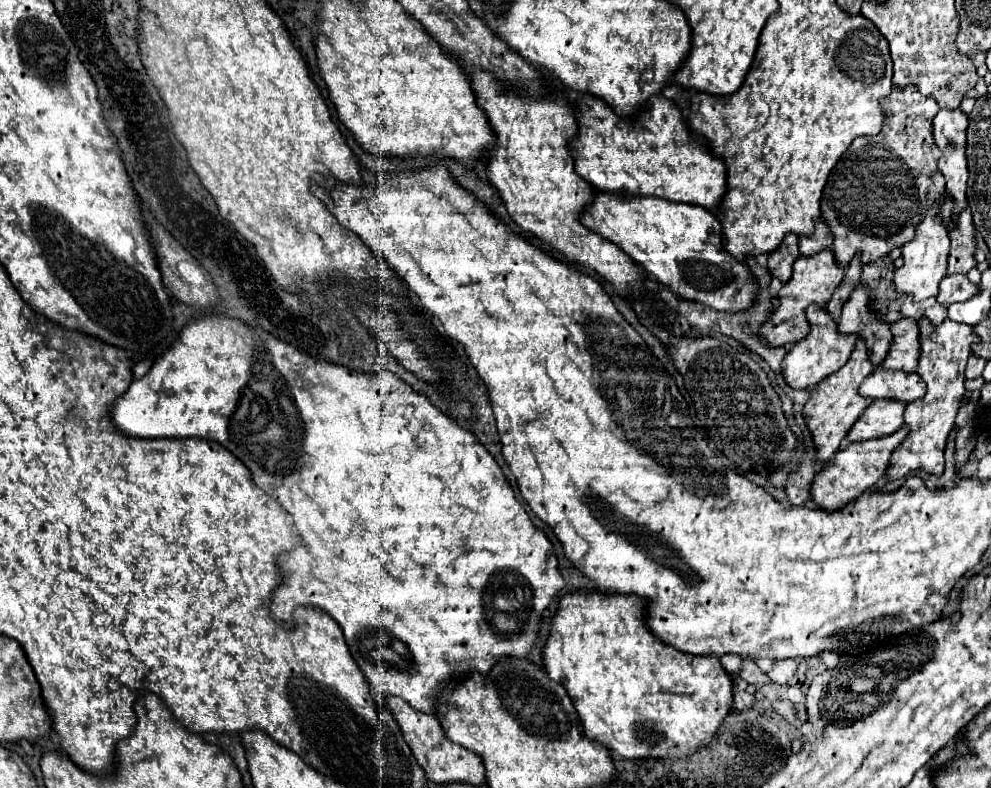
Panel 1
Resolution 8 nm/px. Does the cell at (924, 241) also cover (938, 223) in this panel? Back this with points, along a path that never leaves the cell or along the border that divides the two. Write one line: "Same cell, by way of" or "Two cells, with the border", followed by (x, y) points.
Same cell, by way of (928, 231)

